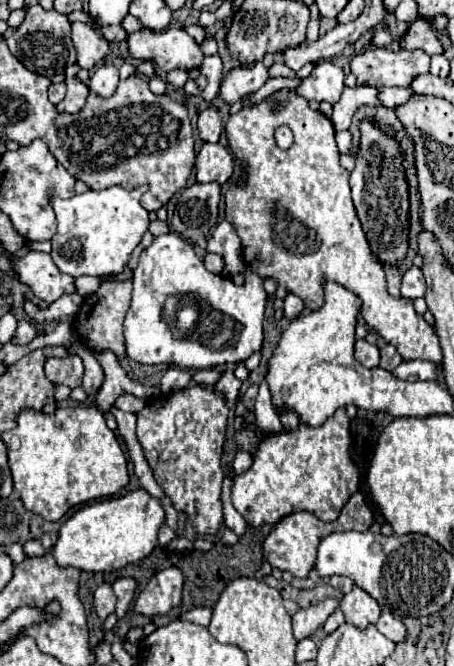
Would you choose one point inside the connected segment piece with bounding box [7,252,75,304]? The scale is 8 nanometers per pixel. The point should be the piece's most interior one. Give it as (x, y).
(36, 269)

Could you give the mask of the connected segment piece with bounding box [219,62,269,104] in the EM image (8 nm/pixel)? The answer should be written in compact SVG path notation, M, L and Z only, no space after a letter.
M259 62L255 64L253 68L233 68L223 80L221 80L221 88L219 88L219 94L225 102L233 104L237 102L241 96L245 94L253 94L257 92L265 82L267 82L269 74L267 74L267 68Z

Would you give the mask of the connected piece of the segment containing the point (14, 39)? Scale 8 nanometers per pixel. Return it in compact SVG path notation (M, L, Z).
M39 4L27 8L27 16L23 24L7 38L7 46L11 54L31 72L41 76L63 74L67 66L75 64L75 48L71 42L71 24L65 14L55 10L43 10Z

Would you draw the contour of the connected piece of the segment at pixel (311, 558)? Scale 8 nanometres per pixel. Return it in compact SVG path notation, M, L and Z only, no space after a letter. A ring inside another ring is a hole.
M293 512L289 516L283 516L277 522L277 526L273 528L273 532L269 532L269 536L265 536L263 556L267 558L267 562L273 568L289 570L293 576L305 578L305 576L309 576L309 572L315 566L319 540L331 532L333 532L333 524L319 520L311 512Z

